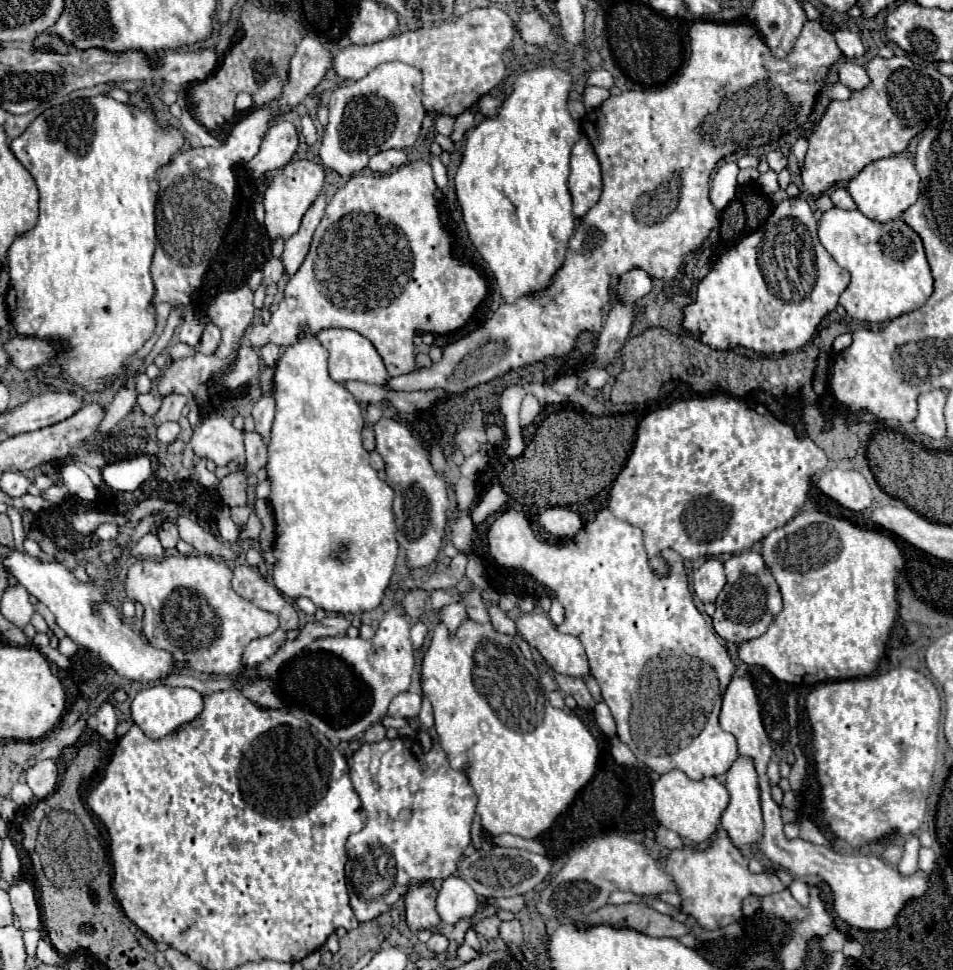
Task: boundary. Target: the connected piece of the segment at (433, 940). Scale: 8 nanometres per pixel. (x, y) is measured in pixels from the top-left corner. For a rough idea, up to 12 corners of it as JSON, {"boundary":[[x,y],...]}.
{"boundary":[[433,932],[427,948],[433,954],[447,950],[447,938]]}

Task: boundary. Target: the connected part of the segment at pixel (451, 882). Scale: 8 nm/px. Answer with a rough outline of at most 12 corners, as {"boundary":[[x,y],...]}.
{"boundary":[[449,876],[437,896],[443,924],[479,910],[479,896],[459,876]]}

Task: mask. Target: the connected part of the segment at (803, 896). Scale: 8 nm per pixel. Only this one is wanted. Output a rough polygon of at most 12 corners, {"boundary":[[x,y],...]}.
{"boundary":[[793,880],[789,886],[801,906],[809,904],[809,886]]}

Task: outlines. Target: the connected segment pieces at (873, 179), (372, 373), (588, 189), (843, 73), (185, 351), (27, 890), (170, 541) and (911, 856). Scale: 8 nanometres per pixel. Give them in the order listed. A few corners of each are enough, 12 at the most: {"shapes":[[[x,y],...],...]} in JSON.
{"shapes":[[[905,156],[865,166],[847,186],[857,208],[889,222],[919,196]],[[321,330],[335,382],[387,384],[381,356],[359,332]],[[585,136],[573,146],[569,192],[583,218],[601,196],[601,166]],[[841,62],[839,82],[851,90],[863,90],[869,76],[855,62]],[[178,342],[170,347],[171,359],[190,356],[195,347]],[[21,880],[9,886],[21,930],[41,928],[35,888]],[[163,522],[159,538],[165,550],[179,542],[177,526]],[[911,836],[897,870],[901,876],[917,872],[919,838]]]}

